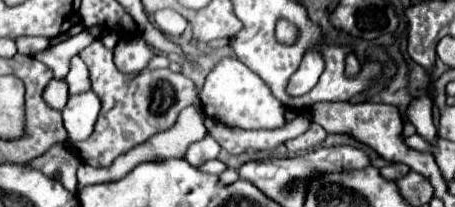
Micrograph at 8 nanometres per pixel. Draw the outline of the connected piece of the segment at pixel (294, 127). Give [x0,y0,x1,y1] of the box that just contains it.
[208,115,307,155]

